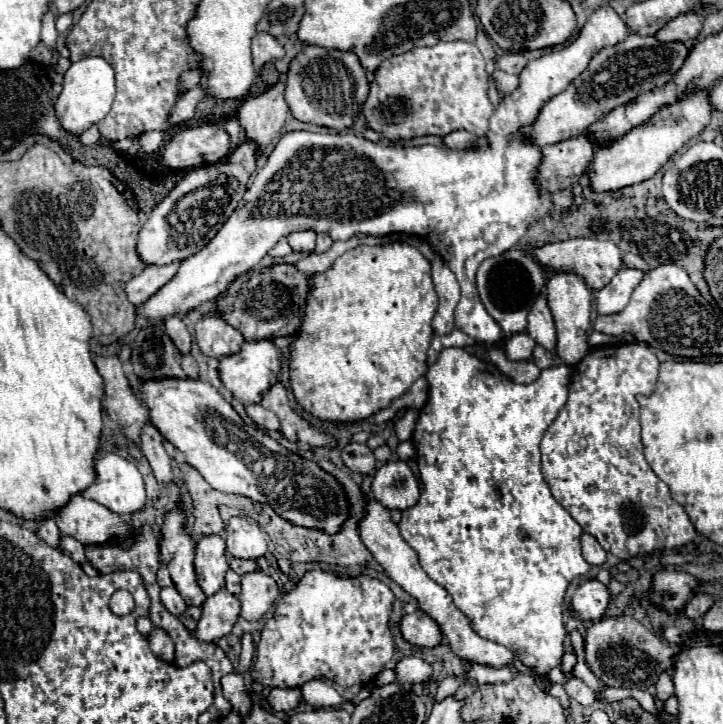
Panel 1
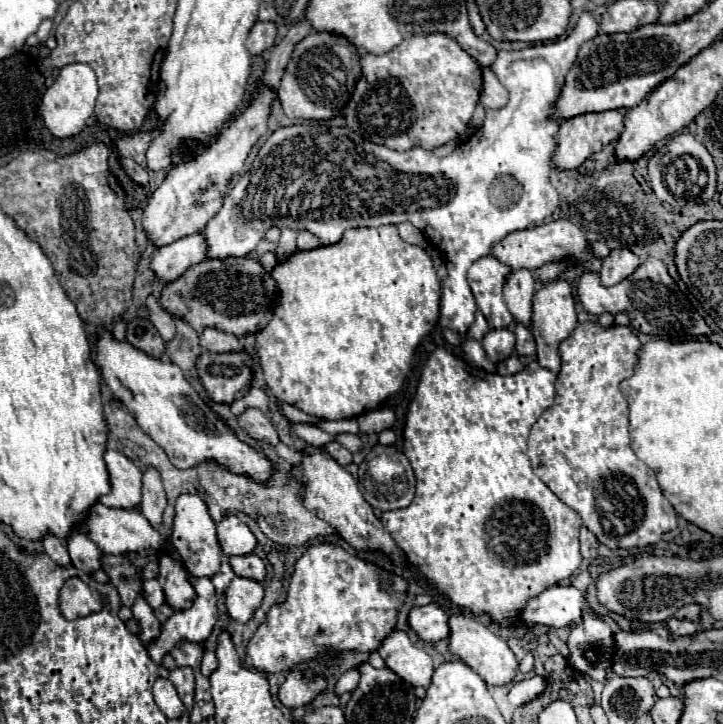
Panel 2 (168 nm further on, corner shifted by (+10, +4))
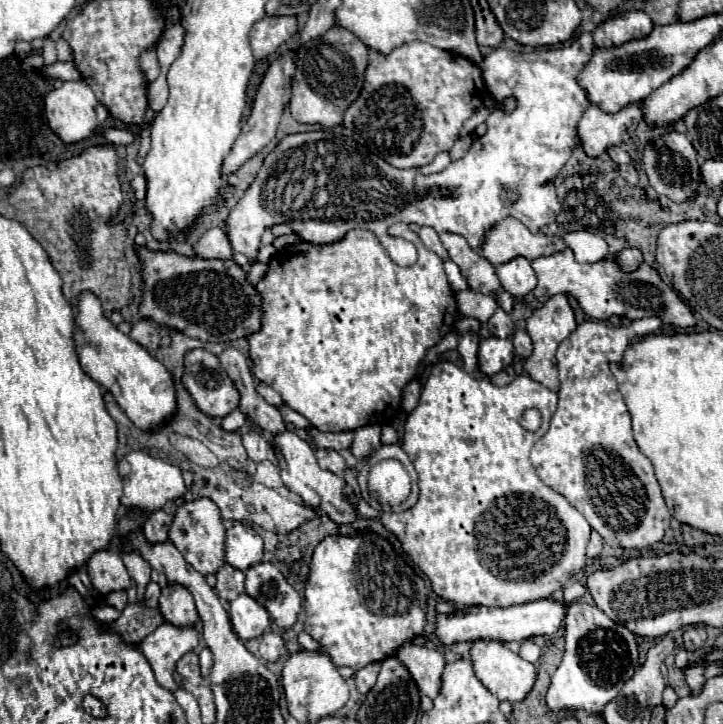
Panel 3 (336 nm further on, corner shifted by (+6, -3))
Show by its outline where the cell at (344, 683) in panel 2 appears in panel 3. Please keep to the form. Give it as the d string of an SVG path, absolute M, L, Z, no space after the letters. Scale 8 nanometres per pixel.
M370 663L364 669L360 669L360 671L354 673L354 681L356 681L358 693L364 695L364 693L368 693L374 687L376 677L378 677L378 671L380 671L380 663Z

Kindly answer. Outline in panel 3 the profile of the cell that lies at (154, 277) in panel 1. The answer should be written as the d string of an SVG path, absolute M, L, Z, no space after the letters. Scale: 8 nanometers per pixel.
M220 227L208 229L194 245L198 259L232 259L232 249L228 245L226 233Z

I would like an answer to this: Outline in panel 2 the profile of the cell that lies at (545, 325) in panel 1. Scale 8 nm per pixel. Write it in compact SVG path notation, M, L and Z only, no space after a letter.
M526 268L520 270L512 270L506 276L504 282L504 300L508 310L512 312L512 316L526 324L530 328L530 320L532 320L532 296L536 290L536 282L532 278L532 272Z

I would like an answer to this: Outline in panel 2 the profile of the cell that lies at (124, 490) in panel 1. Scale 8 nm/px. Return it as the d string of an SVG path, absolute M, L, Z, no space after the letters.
M108 450L104 460L108 466L112 492L100 498L100 502L110 508L136 508L142 500L142 470L116 450Z

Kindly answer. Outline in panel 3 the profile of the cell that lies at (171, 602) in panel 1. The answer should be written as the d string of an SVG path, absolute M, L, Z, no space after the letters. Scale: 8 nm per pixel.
M148 583L146 587L146 595L144 595L144 601L148 607L158 607L158 599L160 599L160 585L158 583Z

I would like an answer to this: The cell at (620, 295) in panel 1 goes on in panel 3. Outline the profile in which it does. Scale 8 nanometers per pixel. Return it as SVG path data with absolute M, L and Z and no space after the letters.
M624 249L616 255L620 271L636 271L642 265L642 253L638 249Z

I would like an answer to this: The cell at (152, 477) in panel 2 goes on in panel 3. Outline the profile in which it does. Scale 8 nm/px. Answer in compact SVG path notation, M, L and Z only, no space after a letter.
M158 509L158 511L152 511L148 515L148 519L142 525L142 531L144 531L148 541L152 541L152 543L164 543L164 541L168 541L170 523L172 523L172 515L166 513L164 509Z

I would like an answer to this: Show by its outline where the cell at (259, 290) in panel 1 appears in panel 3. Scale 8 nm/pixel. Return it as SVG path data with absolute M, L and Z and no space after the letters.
M138 249L142 261L142 283L144 295L140 303L140 315L156 321L158 325L172 327L188 337L204 343L234 341L250 337L262 327L262 297L256 287L248 281L242 267L228 259L196 259L184 257L174 251L150 251Z

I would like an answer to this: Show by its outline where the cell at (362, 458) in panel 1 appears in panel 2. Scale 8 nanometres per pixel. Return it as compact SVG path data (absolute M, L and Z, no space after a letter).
M328 442L328 444L324 444L324 450L326 450L334 460L338 460L340 466L348 466L348 464L352 462L352 454L350 454L346 448L342 448L338 442Z

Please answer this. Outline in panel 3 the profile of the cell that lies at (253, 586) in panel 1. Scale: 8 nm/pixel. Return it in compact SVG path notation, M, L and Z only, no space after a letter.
M242 593L230 603L230 621L240 639L254 639L270 625L270 615L256 599Z

